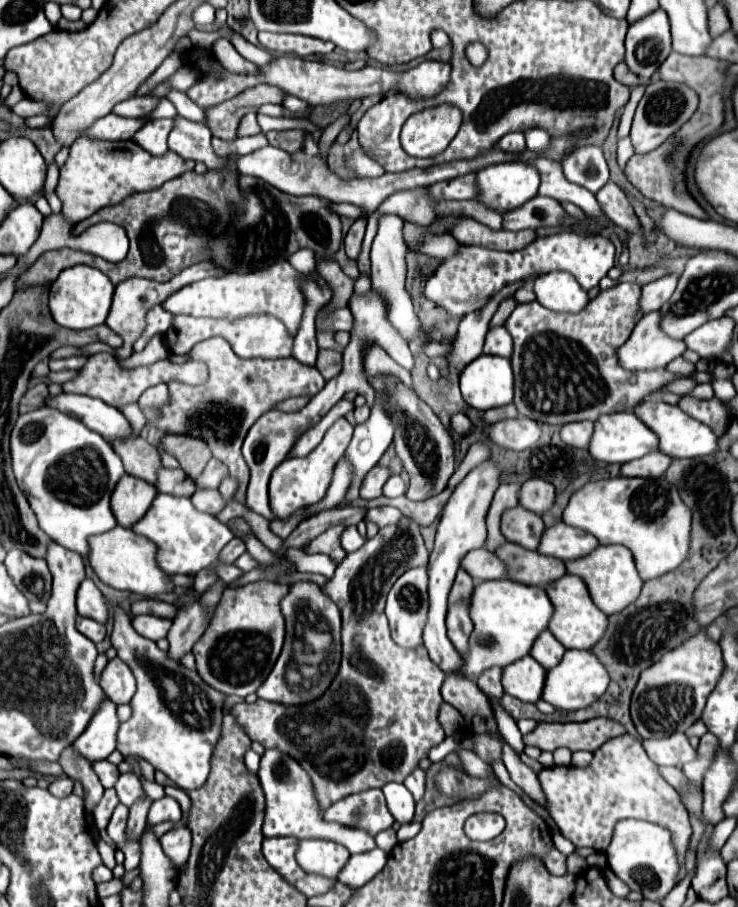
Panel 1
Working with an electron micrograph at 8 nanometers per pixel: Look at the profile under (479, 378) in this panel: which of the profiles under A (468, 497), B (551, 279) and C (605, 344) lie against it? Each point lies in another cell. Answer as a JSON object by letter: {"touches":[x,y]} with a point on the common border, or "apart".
{"A":"apart","B":"apart","C":{"touches":[513,379]}}

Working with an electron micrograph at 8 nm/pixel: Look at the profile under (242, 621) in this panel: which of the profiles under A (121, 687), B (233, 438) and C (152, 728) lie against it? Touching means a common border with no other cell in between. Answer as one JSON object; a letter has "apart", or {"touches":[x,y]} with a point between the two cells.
{"A":"apart","B":"apart","C":{"touches":[209,685]}}

